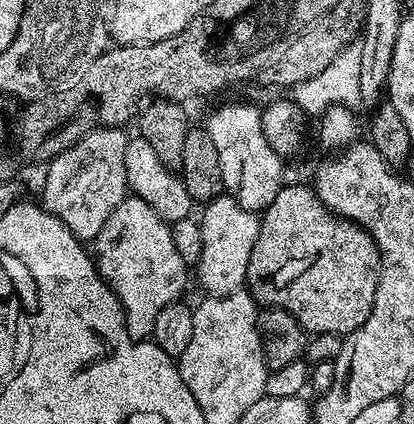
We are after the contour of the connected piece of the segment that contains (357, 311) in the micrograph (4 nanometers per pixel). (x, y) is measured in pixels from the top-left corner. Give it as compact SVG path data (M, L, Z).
M302 183L283 185L280 193L276 193L276 201L261 212L260 237L252 257L248 261L248 273L245 286L267 308L279 307L301 324L310 335L332 333L333 335L352 335L364 321L368 321L368 313L372 313L372 305L376 297L376 285L380 281L382 255L374 238L353 223L351 219L339 219L329 211L313 186Z

